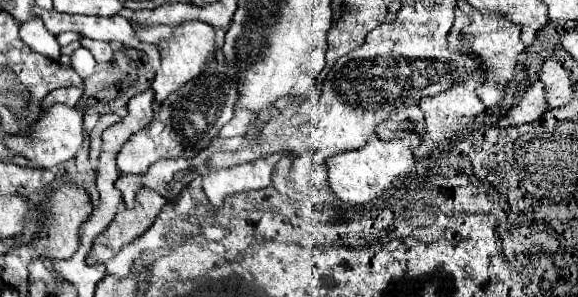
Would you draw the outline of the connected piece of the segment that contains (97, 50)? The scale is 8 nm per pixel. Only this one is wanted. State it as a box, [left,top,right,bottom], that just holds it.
[80,36,113,63]

